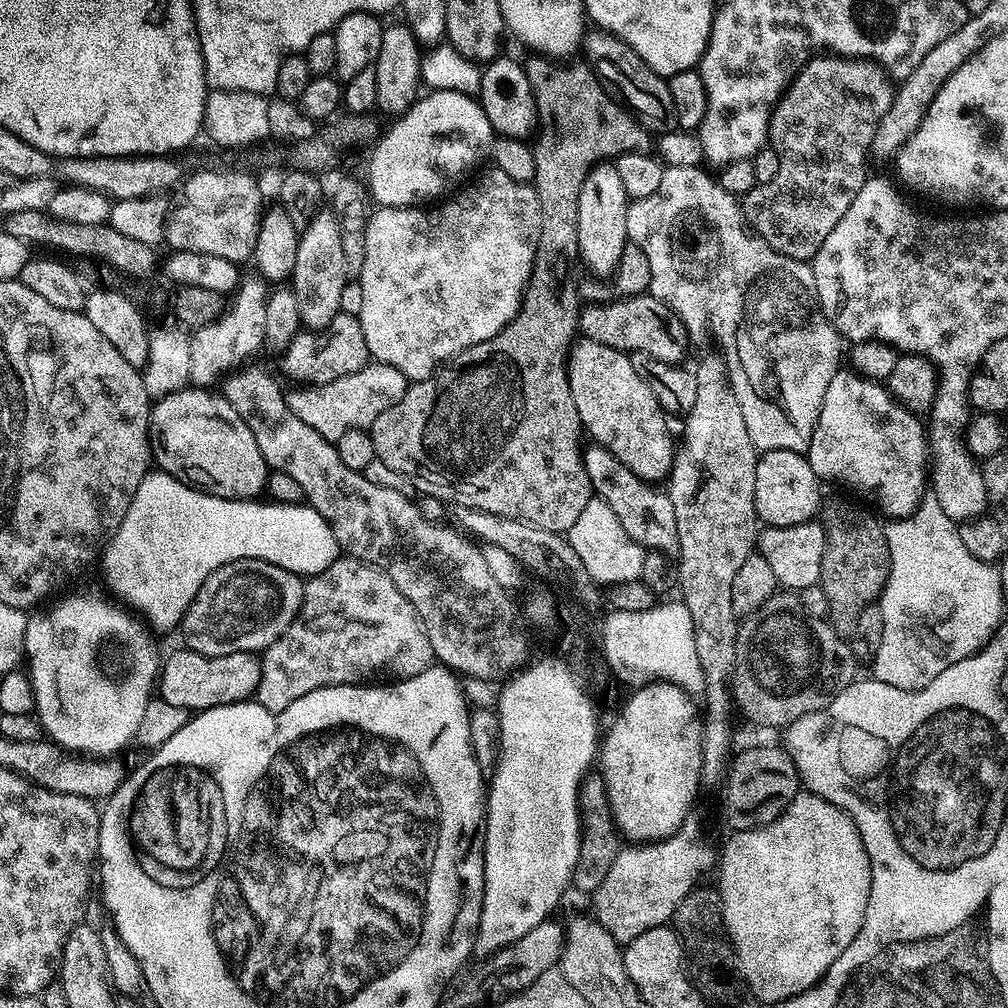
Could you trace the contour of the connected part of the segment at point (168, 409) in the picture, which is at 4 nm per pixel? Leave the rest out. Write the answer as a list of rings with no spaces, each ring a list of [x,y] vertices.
[[[189,386],[181,392],[171,392],[169,396],[161,396],[152,404],[152,417],[148,419],[148,447],[152,449],[152,460],[161,472],[178,478],[191,488],[198,488],[212,496],[221,496],[223,500],[250,500],[259,497],[265,491],[268,481],[268,463],[258,450],[258,442],[254,442],[254,434],[250,434],[250,426],[238,418],[234,406],[226,402],[219,392],[212,392],[204,386]]]

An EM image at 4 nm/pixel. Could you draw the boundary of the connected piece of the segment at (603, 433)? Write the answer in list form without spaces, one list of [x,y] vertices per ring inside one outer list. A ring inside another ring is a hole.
[[[583,338],[571,345],[566,356],[566,369],[570,394],[574,398],[576,413],[583,431],[592,435],[591,439],[602,448],[608,448],[626,467],[634,470],[643,480],[660,482],[671,473],[674,457],[672,457],[672,436],[668,433],[666,413],[661,408],[658,398],[654,398],[654,390],[646,386],[646,382],[634,370],[629,353],[619,352],[610,346],[602,346],[602,342],[594,342]]]

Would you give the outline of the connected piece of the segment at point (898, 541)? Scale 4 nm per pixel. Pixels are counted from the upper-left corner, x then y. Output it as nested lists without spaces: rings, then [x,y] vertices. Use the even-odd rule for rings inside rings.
[[[925,495],[922,503],[910,516],[896,518],[887,525],[886,535],[890,549],[888,580],[878,601],[880,608],[880,645],[872,660],[871,679],[884,682],[900,692],[916,692],[930,686],[942,670],[973,656],[996,633],[1004,612],[1006,593],[1000,585],[999,567],[983,564],[966,546],[962,546],[960,528],[946,518],[936,497]]]

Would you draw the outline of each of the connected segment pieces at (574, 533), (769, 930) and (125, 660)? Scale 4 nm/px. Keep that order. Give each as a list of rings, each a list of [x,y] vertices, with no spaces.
[[[593,498],[586,504],[578,520],[566,534],[566,539],[578,554],[581,567],[587,570],[594,584],[615,588],[619,584],[640,579],[645,549],[643,545],[634,543],[630,539],[621,522],[618,521],[618,516],[614,514],[610,506],[605,504],[604,500]]]
[[[801,791],[790,802],[790,806],[774,822],[770,822],[761,828],[751,828],[745,832],[732,832],[729,840],[718,856],[718,875],[724,879],[724,908],[728,908],[728,924],[732,924],[732,936],[736,936],[736,948],[744,955],[745,971],[752,980],[752,989],[760,992],[762,998],[766,998],[771,1006],[775,1006],[779,1000],[789,1000],[806,990],[816,987],[816,983],[834,966],[838,954],[854,942],[858,930],[863,926],[866,918],[866,906],[872,889],[872,867],[870,858],[866,854],[866,846],[862,846],[860,831],[856,824],[836,804],[826,802],[821,796],[815,796],[813,792]]]
[[[68,596],[65,600],[57,602],[53,608],[48,608],[45,612],[37,611],[28,616],[28,625],[24,631],[24,656],[26,657],[26,668],[32,671],[32,684],[30,680],[30,696],[36,699],[35,715],[40,721],[43,735],[47,737],[53,745],[61,749],[69,748],[69,753],[85,752],[88,758],[112,758],[115,752],[120,752],[129,743],[136,739],[136,731],[142,722],[142,714],[146,711],[146,706],[154,698],[154,689],[158,684],[158,677],[162,667],[162,652],[156,649],[156,640],[151,636],[149,625],[145,623],[139,615],[131,616],[124,608],[119,608],[116,604],[111,604],[108,600],[103,600],[100,596]]]

